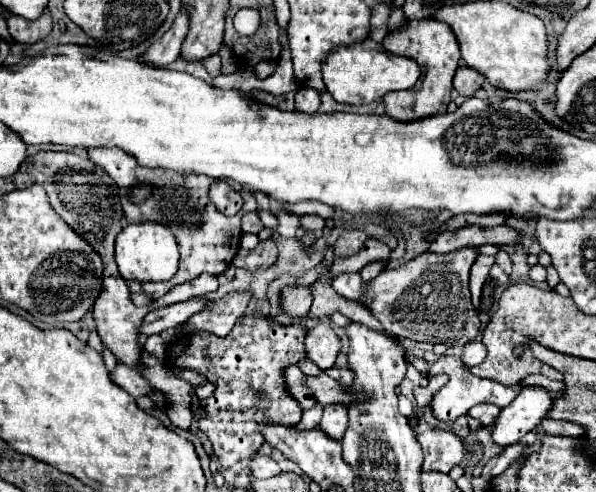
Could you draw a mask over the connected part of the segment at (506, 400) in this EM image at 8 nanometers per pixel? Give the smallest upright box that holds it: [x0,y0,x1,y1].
[430,354,524,422]

